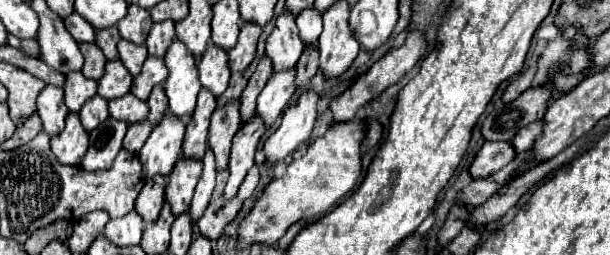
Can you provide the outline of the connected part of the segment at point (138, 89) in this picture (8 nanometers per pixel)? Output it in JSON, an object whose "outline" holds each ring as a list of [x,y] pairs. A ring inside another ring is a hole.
{"outline":[[[148,56],[142,66],[142,72],[134,78],[130,92],[140,100],[148,100],[152,88],[156,84],[164,84],[166,78],[168,78],[168,68],[164,66],[164,60]]]}

